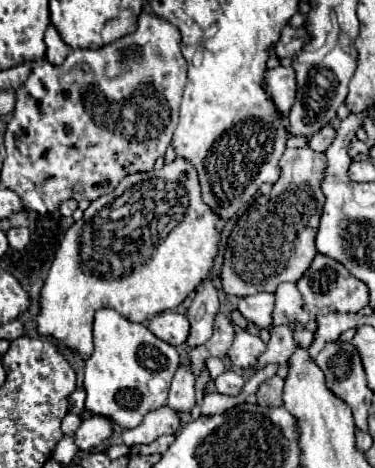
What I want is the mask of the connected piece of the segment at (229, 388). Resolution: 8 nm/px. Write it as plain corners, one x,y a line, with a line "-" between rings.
229,369
229,371
225,371
223,375
219,375
215,379
215,385
217,385
217,391
223,393
223,395
239,395
243,385
245,385
245,381
237,371

